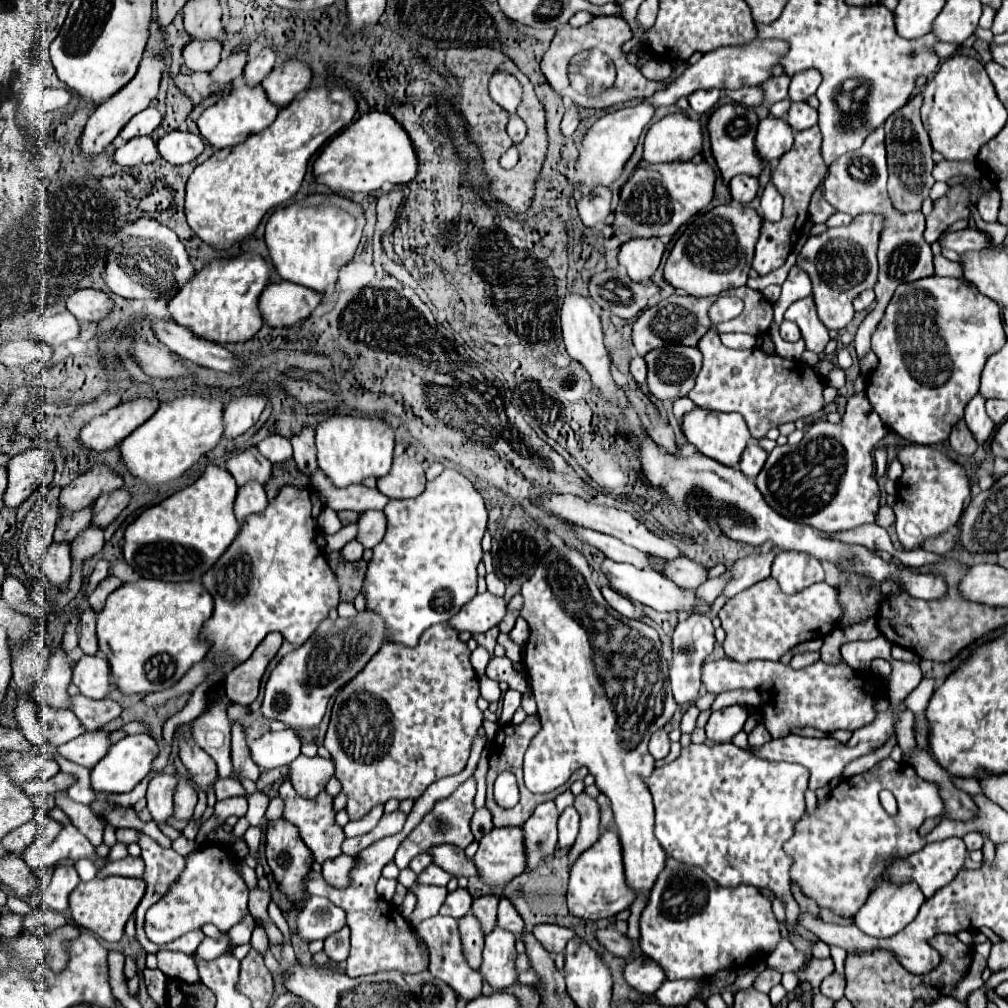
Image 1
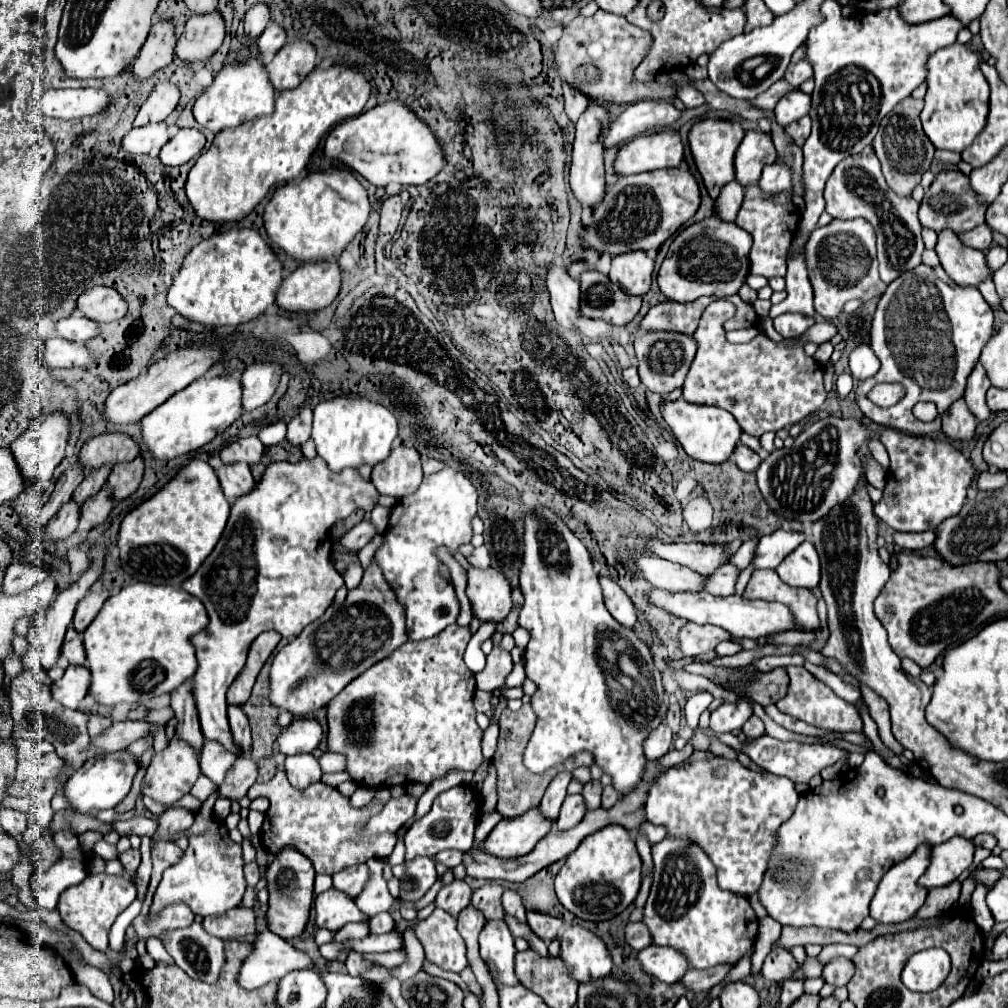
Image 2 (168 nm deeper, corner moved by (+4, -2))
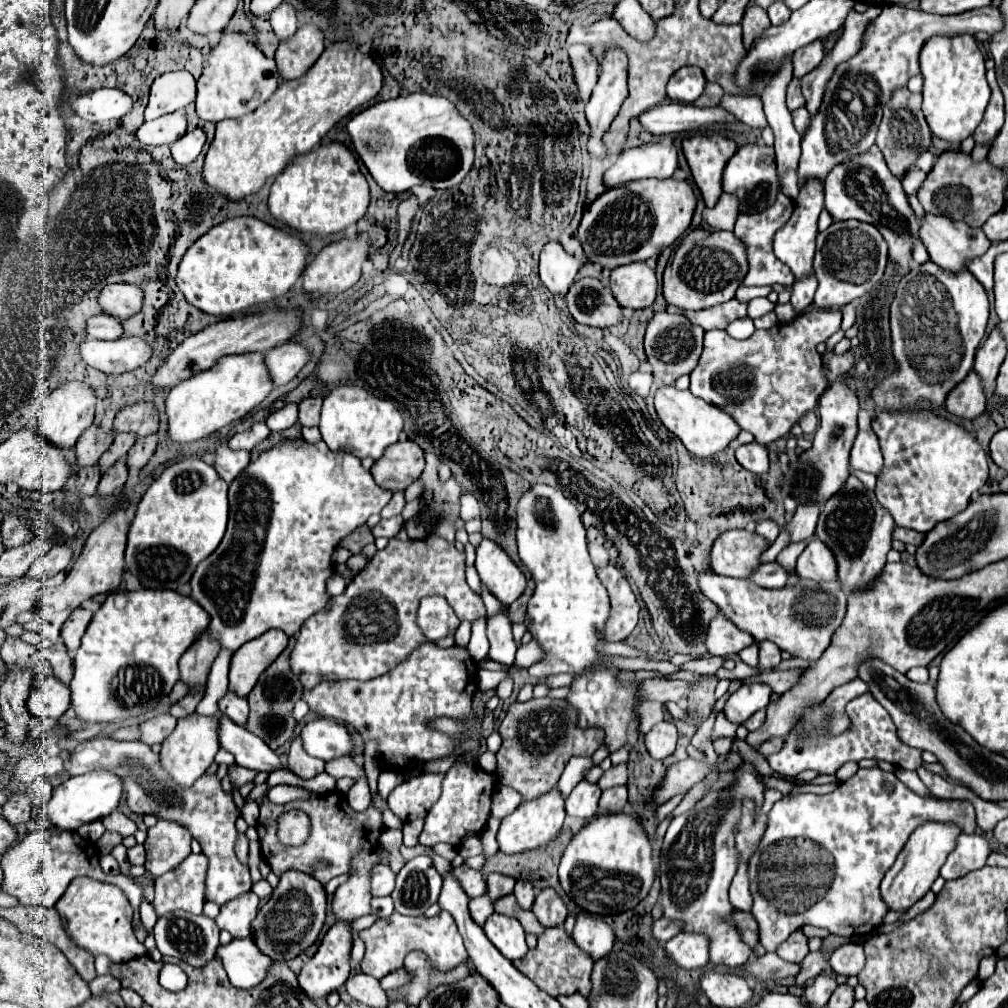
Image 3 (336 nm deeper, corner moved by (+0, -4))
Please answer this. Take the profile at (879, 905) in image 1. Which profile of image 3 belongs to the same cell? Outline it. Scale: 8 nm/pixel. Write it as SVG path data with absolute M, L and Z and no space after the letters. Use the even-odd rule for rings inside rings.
M927 822L923 826L917 826L917 830L909 836L909 840L903 846L903 850L899 852L895 864L887 870L887 874L881 882L883 900L887 902L887 906L891 910L907 910L931 890L931 884L939 876L939 868L951 854L959 834L961 834L961 830L957 826L943 824L943 822Z

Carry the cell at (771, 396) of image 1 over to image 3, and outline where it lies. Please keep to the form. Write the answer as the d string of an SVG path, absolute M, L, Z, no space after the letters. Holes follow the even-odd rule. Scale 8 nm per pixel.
M807 310L795 322L755 330L747 340L735 340L725 330L705 332L705 348L697 368L691 372L691 394L723 408L741 430L755 436L759 444L785 438L803 414L813 410L827 380L821 372L817 344L841 328L839 310Z

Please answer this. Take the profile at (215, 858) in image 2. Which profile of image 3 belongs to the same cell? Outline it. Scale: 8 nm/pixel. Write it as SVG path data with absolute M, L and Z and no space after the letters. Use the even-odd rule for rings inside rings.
M93 738L81 742L71 752L71 760L67 766L67 772L71 776L87 774L91 770L107 770L121 778L123 796L133 814L153 814L157 816L157 820L179 822L179 826L191 832L191 836L201 844L203 854L209 858L209 872L205 882L207 900L223 906L239 894L251 890L249 868L237 860L233 850L237 838L235 820L239 816L239 810L233 802L233 796L223 790L217 774L205 772L195 782L195 786L179 786L177 782L171 782L171 778L167 778L167 772L163 770L163 766L159 766L159 754L155 754L151 746L147 746L145 742L119 742L113 738Z

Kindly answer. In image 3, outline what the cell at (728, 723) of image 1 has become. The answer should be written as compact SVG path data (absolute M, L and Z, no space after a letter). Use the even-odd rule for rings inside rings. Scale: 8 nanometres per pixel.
M763 682L743 684L739 690L735 690L729 696L723 712L731 722L743 724L751 714L755 714L757 710L769 704L769 696L771 696L771 688Z

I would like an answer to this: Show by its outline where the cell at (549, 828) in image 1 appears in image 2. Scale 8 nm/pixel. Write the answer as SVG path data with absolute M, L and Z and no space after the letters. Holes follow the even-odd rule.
M561 772L553 778L553 782L549 784L541 804L539 804L539 810L541 814L549 820L549 822L555 822L557 816L559 816L559 808L565 800L565 790L567 790L567 784L571 782L571 774L569 772Z

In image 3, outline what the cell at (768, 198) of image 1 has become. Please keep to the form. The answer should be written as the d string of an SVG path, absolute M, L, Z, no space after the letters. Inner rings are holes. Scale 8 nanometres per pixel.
M783 62L783 70L779 70L775 78L771 78L767 90L763 90L761 94L767 122L775 134L775 156L779 174L783 174L787 168L797 166L801 156L801 134L795 130L791 122L791 112L785 104L785 92L791 78L793 66L791 62Z

